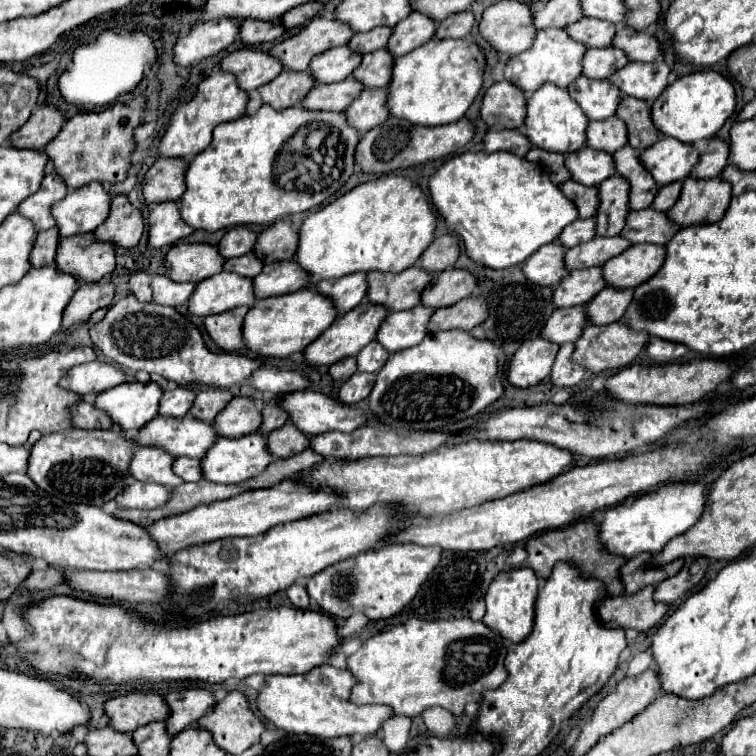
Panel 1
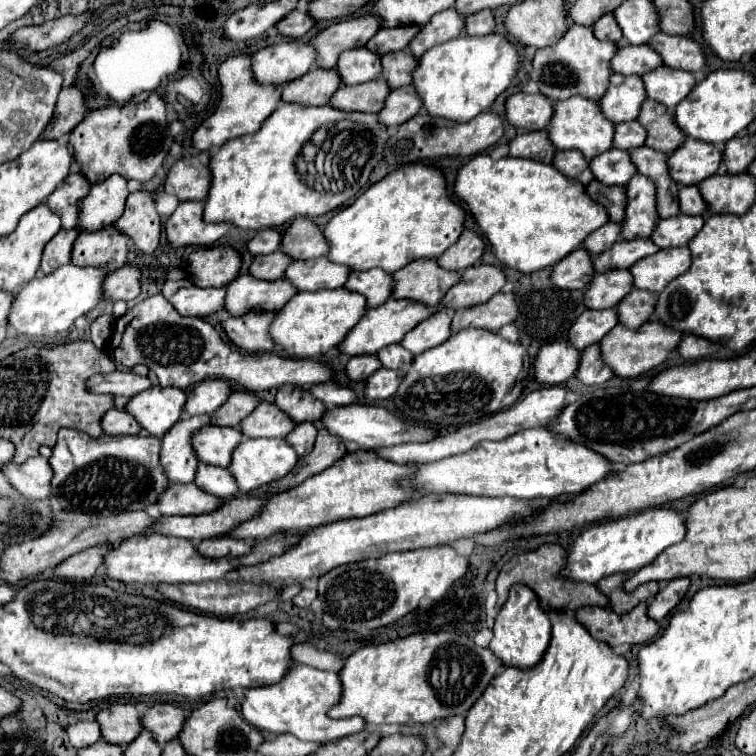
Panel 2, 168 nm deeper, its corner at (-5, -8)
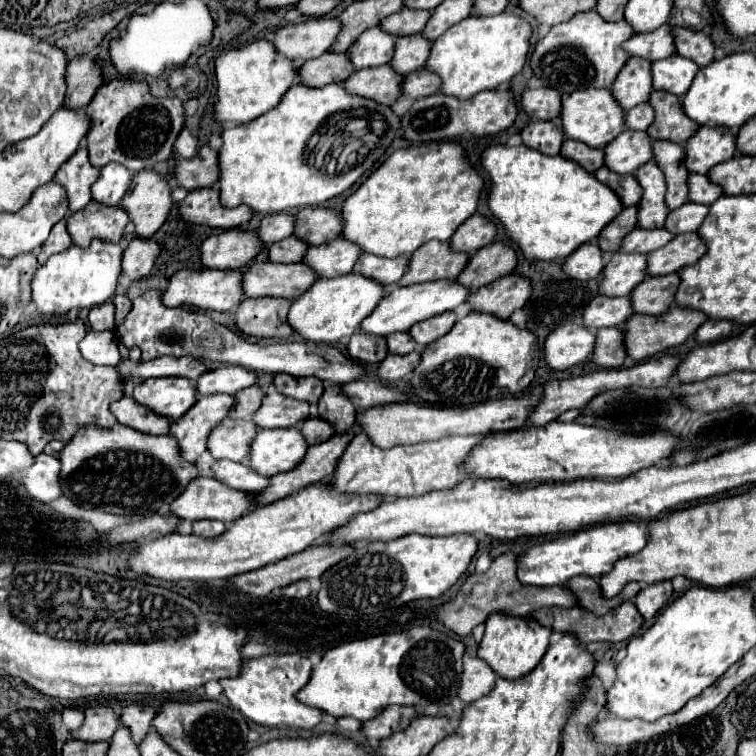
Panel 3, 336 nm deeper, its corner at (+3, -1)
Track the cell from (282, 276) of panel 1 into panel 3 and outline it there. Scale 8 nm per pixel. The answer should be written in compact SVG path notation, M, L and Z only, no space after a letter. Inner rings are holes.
M337 237L329 243L309 247L305 253L305 259L301 259L303 265L311 267L317 277L339 277L351 273L361 249L357 245Z

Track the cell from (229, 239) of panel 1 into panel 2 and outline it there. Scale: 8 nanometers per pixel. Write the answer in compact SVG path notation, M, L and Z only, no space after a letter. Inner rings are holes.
M265 228L265 230L259 230L253 240L249 240L247 248L249 248L249 252L253 256L271 254L271 252L279 250L281 238L283 238L283 230L281 228Z

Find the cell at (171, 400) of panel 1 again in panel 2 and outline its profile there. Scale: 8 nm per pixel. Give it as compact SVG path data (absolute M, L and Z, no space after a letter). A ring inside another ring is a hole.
M203 380L189 392L185 414L211 414L227 402L231 392L233 388L227 380Z

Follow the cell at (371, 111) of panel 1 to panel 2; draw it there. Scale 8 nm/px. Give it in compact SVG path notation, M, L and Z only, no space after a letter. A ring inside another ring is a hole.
M413 84L405 86L405 88L397 88L389 94L385 108L379 112L381 122L385 126L401 126L403 122L407 122L409 118L413 118L415 114L419 114L423 110L421 102L423 100L417 94Z

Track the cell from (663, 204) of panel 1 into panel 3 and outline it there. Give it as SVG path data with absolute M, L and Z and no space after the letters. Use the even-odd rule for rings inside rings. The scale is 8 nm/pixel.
M697 173L689 175L689 201L691 203L711 205L721 195L723 195L721 187L709 183L709 179L705 175L697 175Z

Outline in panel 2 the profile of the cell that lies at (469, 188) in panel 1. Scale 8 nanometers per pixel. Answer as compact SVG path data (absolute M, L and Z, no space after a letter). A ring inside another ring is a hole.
M479 154L459 170L455 194L469 204L497 258L519 272L555 266L579 248L591 232L609 222L607 210L587 194L579 180L571 180L555 166L531 158L491 160L487 154Z

